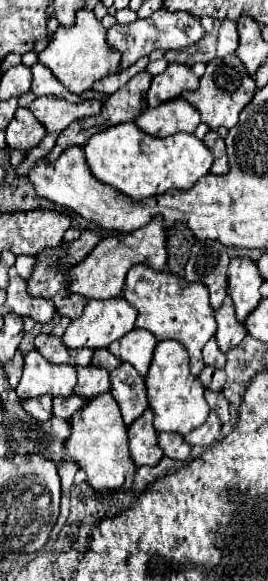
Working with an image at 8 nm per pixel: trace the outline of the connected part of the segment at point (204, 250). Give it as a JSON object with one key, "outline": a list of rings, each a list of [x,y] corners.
{"outline":[[[197,241],[185,265],[185,281],[201,283],[209,289],[211,307],[219,309],[227,295],[227,249],[217,241]]]}

